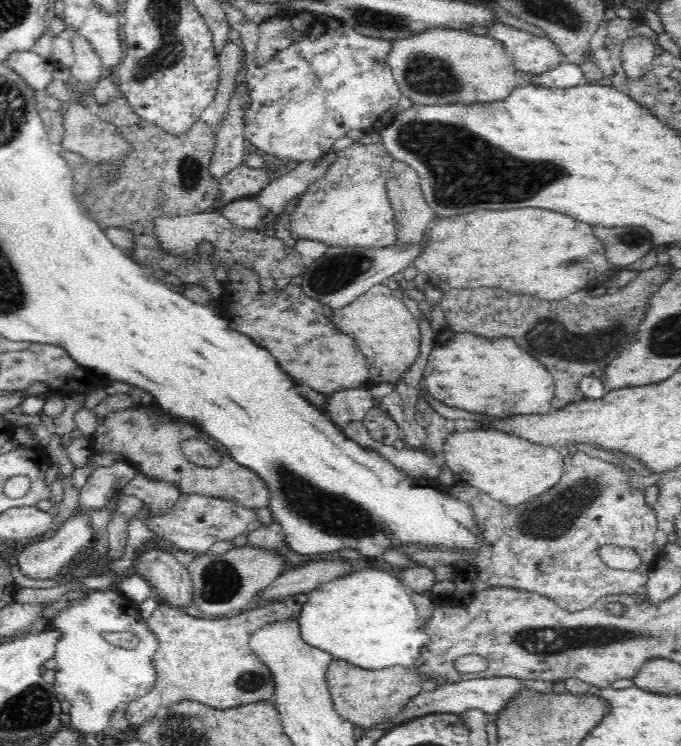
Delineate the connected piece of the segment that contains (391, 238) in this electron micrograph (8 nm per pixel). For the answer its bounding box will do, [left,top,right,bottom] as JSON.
[290,141,397,248]

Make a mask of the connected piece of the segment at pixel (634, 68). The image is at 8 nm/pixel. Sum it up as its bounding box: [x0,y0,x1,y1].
[621,36,655,76]

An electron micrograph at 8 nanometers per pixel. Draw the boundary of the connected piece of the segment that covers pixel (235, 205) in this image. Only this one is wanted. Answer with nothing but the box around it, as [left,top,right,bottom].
[217,197,268,229]

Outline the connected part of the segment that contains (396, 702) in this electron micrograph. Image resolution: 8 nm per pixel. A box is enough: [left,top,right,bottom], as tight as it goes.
[326,660,424,729]

